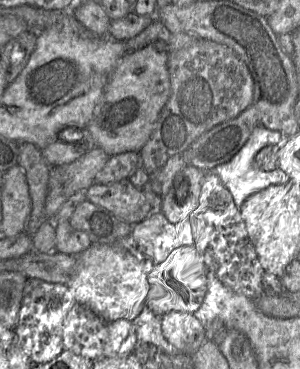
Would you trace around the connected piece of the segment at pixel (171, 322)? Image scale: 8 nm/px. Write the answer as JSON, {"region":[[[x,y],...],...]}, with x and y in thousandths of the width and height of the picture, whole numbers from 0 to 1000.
{"region":[[[570,843],[530,859],[547,916],[593,949],[647,940],[683,913],[680,881],[623,843]]]}

